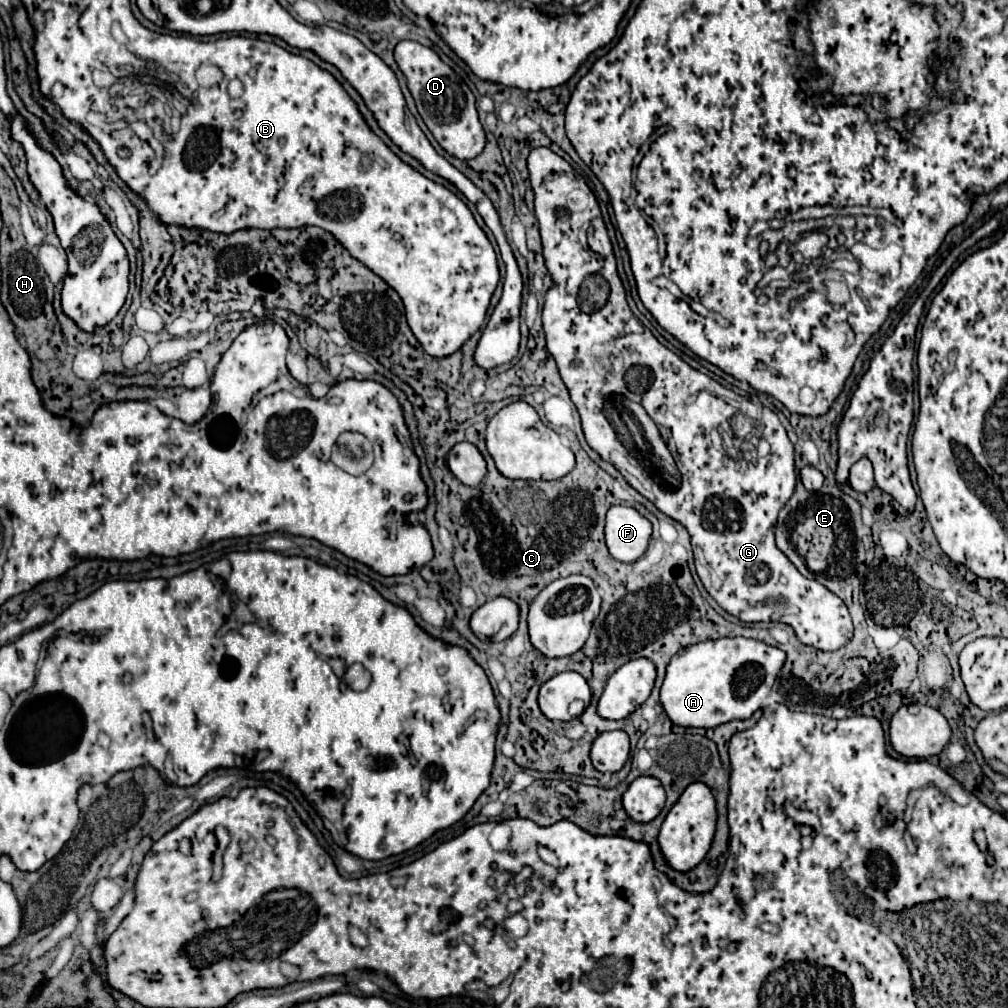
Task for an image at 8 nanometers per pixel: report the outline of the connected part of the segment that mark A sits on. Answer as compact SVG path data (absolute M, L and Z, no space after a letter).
M719 638L683 648L667 666L661 704L673 724L715 728L729 720L751 718L763 706L787 654L753 638Z

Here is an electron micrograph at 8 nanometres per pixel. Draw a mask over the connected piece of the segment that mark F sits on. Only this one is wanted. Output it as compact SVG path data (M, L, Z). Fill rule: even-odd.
M611 506L607 512L605 540L615 560L635 562L651 540L651 522L631 506Z

